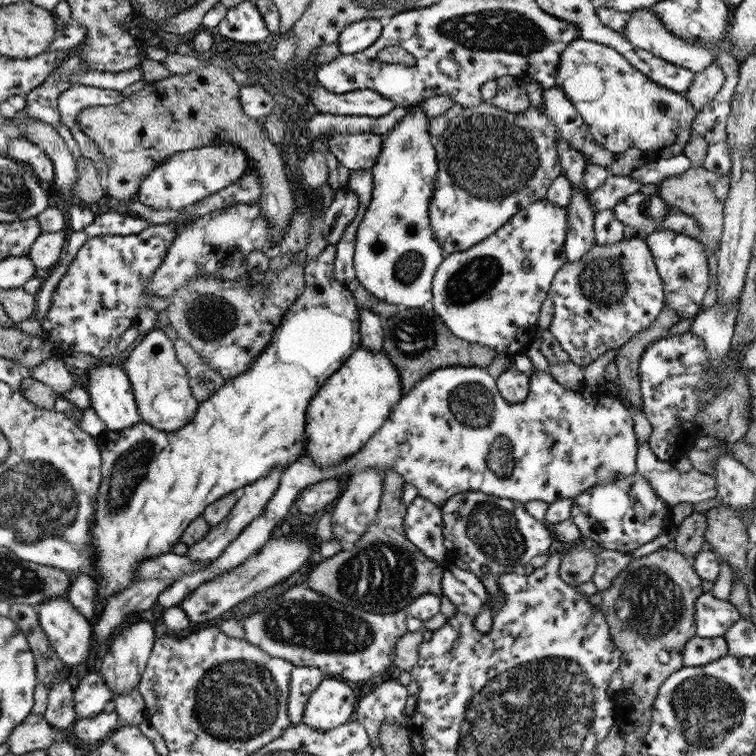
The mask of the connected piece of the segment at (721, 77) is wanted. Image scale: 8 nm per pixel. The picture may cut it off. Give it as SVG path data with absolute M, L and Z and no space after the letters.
M712 62L704 71L696 73L692 86L684 95L692 103L692 107L696 107L700 112L700 109L717 95L724 84L724 80L726 80L724 71Z

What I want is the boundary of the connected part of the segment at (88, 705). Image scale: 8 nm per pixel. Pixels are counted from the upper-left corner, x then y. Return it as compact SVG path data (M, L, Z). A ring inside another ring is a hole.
M96 668L92 669L88 675L78 682L78 686L73 690L73 701L77 717L88 718L99 715L100 712L103 712L106 704L112 701L113 695L111 685L107 684L107 681L104 680L104 677L100 675Z

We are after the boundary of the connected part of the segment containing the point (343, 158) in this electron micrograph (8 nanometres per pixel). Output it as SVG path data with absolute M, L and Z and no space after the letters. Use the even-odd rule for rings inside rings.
M372 133L334 135L329 140L329 151L350 171L370 169L380 156L382 140L384 135Z

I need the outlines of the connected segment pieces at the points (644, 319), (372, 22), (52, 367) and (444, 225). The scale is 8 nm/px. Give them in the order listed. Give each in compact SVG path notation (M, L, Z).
M638 237L620 240L609 246L595 244L577 262L567 261L552 279L547 298L553 303L549 332L569 354L570 361L582 369L608 350L619 349L634 335L648 328L666 305L664 283L657 272L652 252L645 240Z
M380 18L365 19L350 24L336 42L341 54L356 54L372 46L380 37L385 21Z
M52 356L44 360L37 368L28 369L23 373L50 386L57 395L62 395L70 392L76 384L76 378L70 369L62 359Z
M547 88L543 94L544 109L530 106L527 111L511 113L489 102L463 108L454 118L450 118L444 133L434 138L438 172L428 206L428 217L434 237L445 255L462 252L479 244L507 224L519 210L546 198L552 181L563 172L557 149L558 137L582 153L585 161L608 167L615 161L617 156L594 142L588 132L588 126L583 124L583 118L562 89Z

